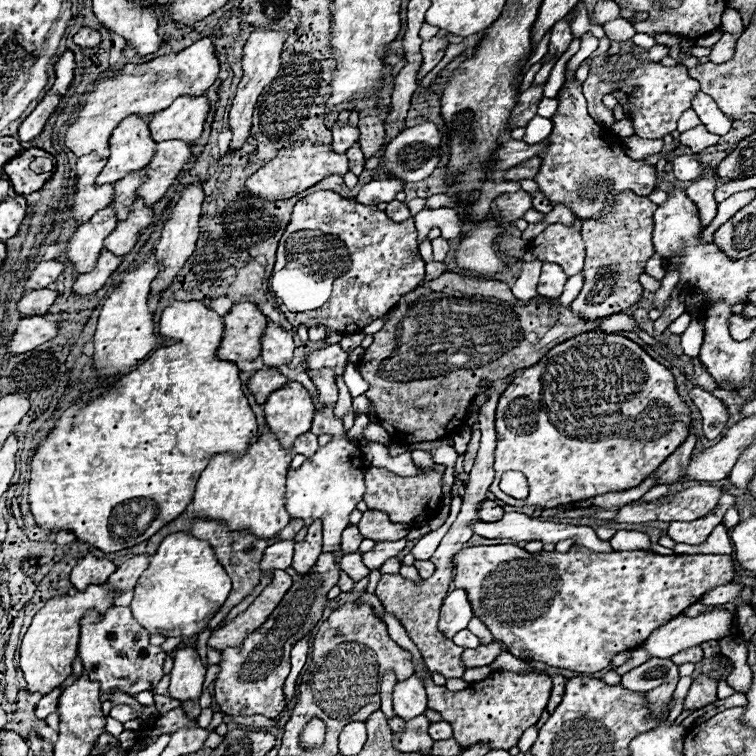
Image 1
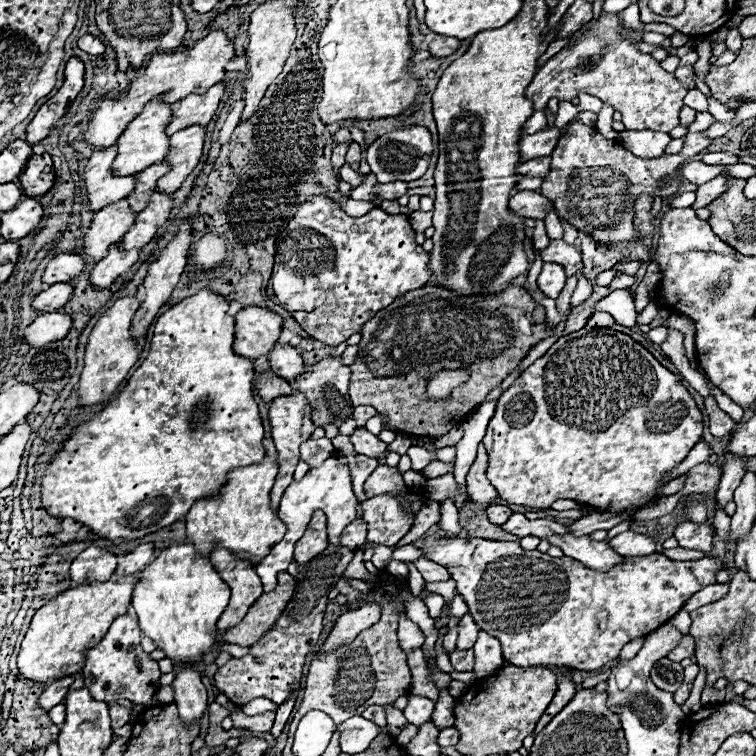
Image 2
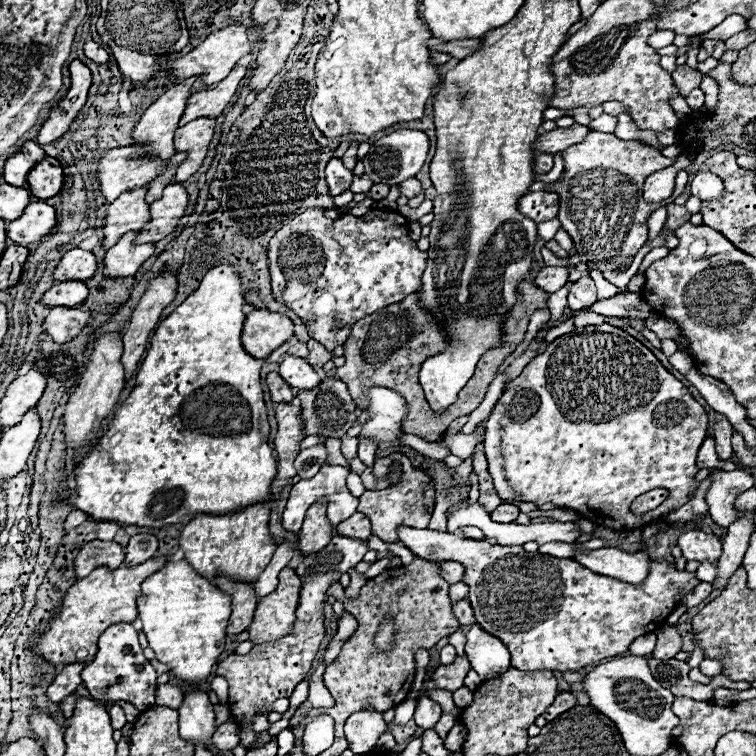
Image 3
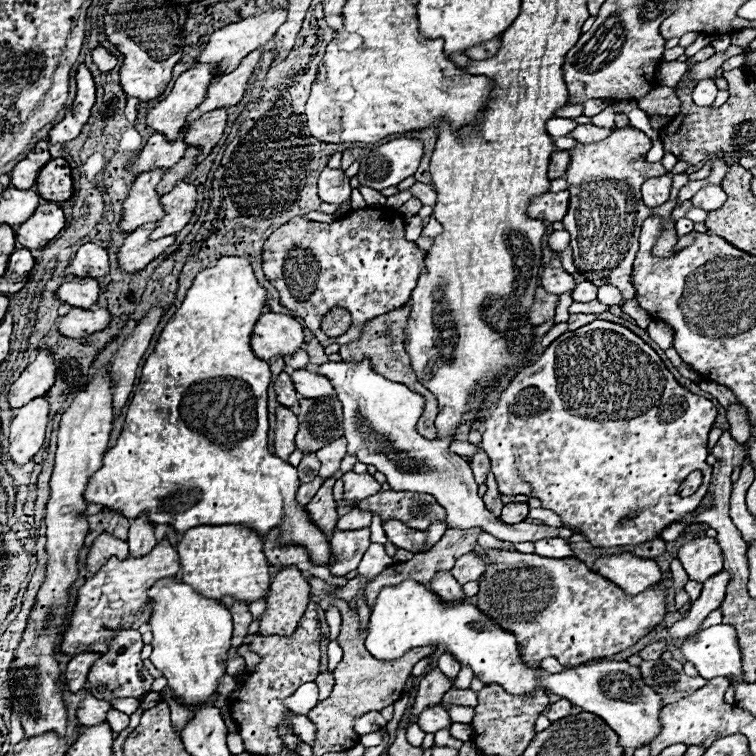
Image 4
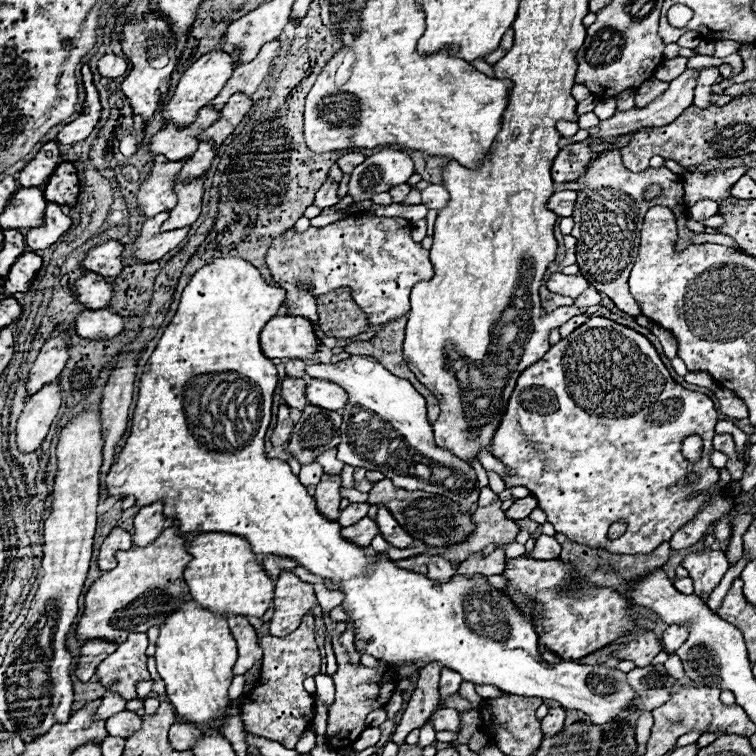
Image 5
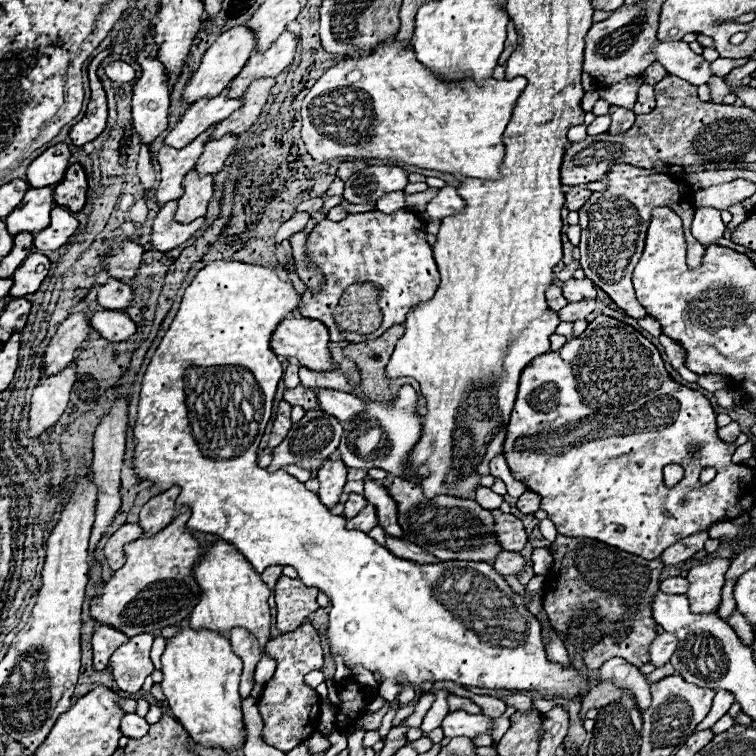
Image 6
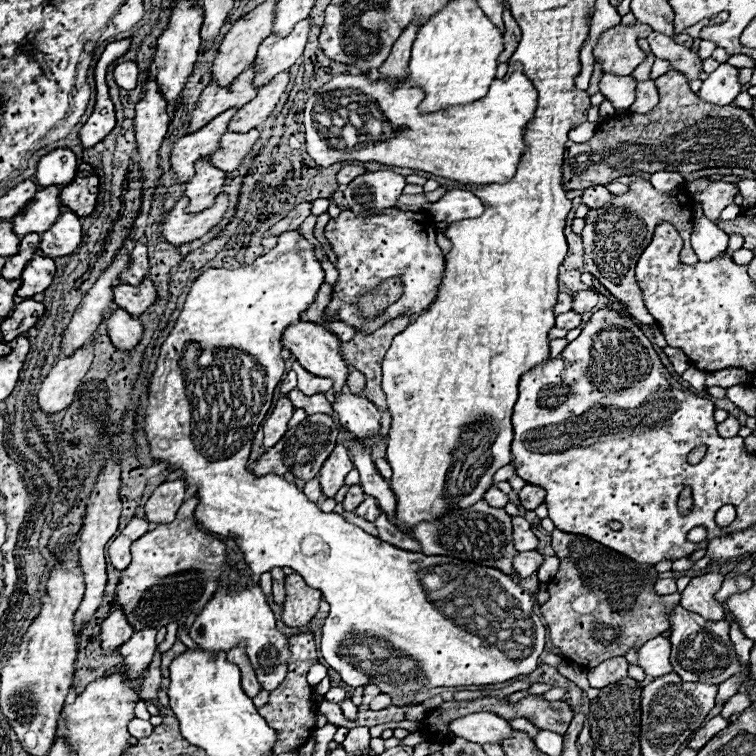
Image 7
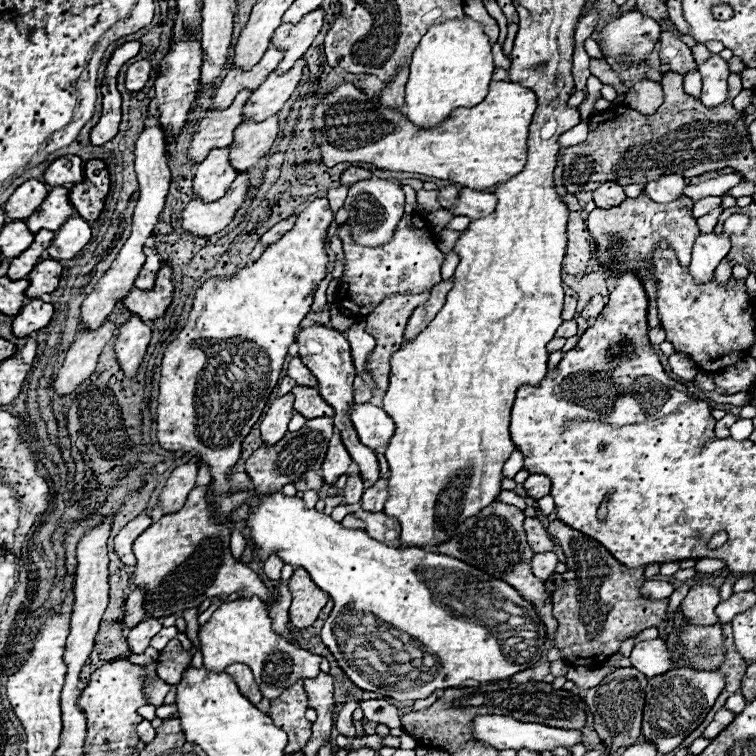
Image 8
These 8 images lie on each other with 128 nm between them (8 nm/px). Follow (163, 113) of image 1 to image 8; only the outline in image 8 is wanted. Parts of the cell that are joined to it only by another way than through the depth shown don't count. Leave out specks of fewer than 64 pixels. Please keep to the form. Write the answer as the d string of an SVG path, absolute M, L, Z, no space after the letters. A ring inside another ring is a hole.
M318 8L308 12L298 24L282 24L274 32L272 44L276 48L286 48L286 54L278 64L276 72L288 72L288 68L292 68L294 62L304 56L304 52L310 48L310 44L318 36L322 24L324 24L324 10Z

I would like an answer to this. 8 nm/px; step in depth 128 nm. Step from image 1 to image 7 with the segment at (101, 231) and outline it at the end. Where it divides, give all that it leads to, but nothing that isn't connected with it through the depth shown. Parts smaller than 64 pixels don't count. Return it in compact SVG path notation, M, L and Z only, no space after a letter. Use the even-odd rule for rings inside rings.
M228 108L226 112L222 112L220 116L210 120L200 130L186 134L184 138L174 142L170 162L172 162L172 168L176 170L176 176L180 182L188 182L194 176L194 162L200 156L214 154L216 150L220 150L220 138L228 130L228 122L236 112L238 112L238 108Z

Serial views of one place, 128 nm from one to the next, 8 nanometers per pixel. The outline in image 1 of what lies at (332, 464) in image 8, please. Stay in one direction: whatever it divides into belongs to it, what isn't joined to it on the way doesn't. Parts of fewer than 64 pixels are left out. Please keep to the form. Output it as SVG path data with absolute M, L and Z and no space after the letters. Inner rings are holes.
M314 520L308 526L306 538L296 544L292 568L298 574L308 572L308 568L312 568L312 564L316 564L316 556L320 556L320 552L322 552L322 522Z

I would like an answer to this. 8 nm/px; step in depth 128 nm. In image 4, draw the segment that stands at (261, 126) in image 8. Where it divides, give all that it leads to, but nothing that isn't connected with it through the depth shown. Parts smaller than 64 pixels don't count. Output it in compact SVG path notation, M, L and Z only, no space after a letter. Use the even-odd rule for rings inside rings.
M188 146L188 152L184 154L184 158L182 158L178 164L174 164L172 168L166 170L164 180L158 184L156 192L160 192L160 194L170 192L170 190L176 186L176 182L186 180L186 176L192 174L194 168L196 168L196 156L198 156L198 154L200 154L200 148L196 148L196 146Z

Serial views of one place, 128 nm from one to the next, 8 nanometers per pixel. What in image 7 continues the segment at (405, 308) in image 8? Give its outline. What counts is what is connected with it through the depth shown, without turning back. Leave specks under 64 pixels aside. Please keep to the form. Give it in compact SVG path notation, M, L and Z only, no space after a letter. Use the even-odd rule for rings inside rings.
M398 316L380 326L376 332L372 334L356 332L356 336L350 342L342 344L344 360L366 376L364 396L370 402L374 402L380 410L386 410L386 394L382 392L382 378L380 378L382 360L392 344L392 338L400 334L408 326L408 322L410 322L408 316Z

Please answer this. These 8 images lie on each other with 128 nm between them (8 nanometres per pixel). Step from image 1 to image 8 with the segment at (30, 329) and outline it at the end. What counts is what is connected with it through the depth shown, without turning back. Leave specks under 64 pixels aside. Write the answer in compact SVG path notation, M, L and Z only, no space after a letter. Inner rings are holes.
M132 316L126 324L120 326L116 338L116 356L126 378L134 378L138 374L150 338L152 330L140 320L140 316Z

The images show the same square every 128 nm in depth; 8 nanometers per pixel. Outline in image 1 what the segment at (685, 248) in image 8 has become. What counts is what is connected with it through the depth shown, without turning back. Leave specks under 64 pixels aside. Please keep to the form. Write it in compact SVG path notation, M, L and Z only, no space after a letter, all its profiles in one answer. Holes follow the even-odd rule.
M576 80L558 94L558 110L552 116L552 122L554 130L548 136L550 148L540 154L542 166L534 178L540 192L552 204L564 204L576 214L576 218L592 220L594 216L600 216L604 206L614 202L614 194L618 192L632 190L640 196L648 196L654 190L656 166L626 156L620 138L594 122L586 110L586 100ZM700 124L700 126L696 126L696 128L688 130L688 132L682 132L682 138L688 138L688 146L690 146L694 152L702 152L704 148L714 146L714 144L720 140L720 136L708 132L704 124Z

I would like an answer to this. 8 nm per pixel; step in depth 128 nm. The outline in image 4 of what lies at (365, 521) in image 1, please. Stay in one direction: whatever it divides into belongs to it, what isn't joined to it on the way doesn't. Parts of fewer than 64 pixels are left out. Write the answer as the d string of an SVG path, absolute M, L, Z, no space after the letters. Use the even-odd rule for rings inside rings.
M380 490L378 494L360 500L358 508L368 508L370 512L378 512L382 520L400 520L422 532L426 532L432 522L446 524L446 510L436 502L434 496L420 492Z

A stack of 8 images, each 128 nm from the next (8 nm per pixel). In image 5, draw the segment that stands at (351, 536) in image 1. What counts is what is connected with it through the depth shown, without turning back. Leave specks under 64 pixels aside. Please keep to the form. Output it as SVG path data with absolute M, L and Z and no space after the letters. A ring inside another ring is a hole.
M352 502L348 508L342 510L340 514L340 526L344 524L356 524L356 520L360 520L360 516L366 516L368 514L368 506L370 504L360 504L360 502Z

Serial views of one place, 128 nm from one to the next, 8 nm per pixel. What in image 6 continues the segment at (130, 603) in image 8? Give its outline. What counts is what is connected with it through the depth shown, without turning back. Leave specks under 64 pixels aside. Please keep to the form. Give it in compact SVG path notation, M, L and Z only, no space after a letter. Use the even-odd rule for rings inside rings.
M108 624L98 626L98 630L94 632L92 638L92 652L94 652L94 668L102 670L108 666L112 652L124 644L124 640L128 640L128 636Z

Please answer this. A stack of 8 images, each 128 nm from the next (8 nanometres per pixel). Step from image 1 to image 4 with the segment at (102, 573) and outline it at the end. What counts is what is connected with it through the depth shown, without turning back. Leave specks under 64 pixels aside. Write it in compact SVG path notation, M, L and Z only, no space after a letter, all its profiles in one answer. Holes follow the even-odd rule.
M100 534L94 540L90 554L88 554L88 560L86 560L88 572L96 574L98 568L102 568L102 564L106 564L108 558L112 558L112 556L118 556L120 560L124 560L128 556L128 544L120 538L110 536L110 534Z

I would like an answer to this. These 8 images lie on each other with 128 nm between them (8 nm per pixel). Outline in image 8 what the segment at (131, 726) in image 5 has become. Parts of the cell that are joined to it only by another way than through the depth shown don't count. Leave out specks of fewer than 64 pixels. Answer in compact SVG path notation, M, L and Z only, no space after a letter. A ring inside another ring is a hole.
M142 720L142 722L138 724L138 736L140 736L140 740L142 740L144 744L150 744L150 742L154 740L154 736L156 736L156 730L152 728L150 720Z

